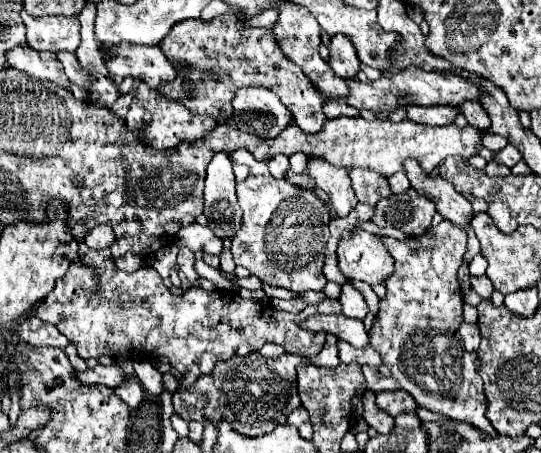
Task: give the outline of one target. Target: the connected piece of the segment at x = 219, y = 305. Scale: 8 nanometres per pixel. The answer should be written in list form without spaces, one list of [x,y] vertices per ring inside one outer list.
[[[80,243],[80,261],[90,267],[98,267],[98,279],[94,281],[88,275],[88,269],[82,263],[72,265],[68,273],[56,281],[56,287],[44,301],[36,307],[36,315],[52,323],[64,333],[70,341],[76,343],[78,355],[82,359],[90,357],[100,357],[100,355],[110,355],[114,359],[156,359],[156,357],[166,357],[170,365],[180,373],[178,385],[180,389],[186,389],[196,381],[196,377],[204,373],[212,373],[214,365],[218,361],[226,361],[234,355],[250,355],[258,351],[264,343],[276,343],[282,345],[288,353],[304,355],[304,357],[314,357],[320,353],[324,347],[326,333],[312,333],[300,325],[300,321],[306,321],[314,313],[340,313],[340,301],[338,299],[324,299],[318,305],[306,307],[300,313],[286,313],[282,309],[276,309],[270,301],[252,301],[252,299],[242,299],[234,291],[224,291],[224,289],[214,289],[214,291],[204,291],[202,287],[190,287],[186,295],[176,297],[170,293],[170,289],[162,283],[162,277],[152,269],[144,267],[134,273],[124,273],[114,267],[114,259],[108,253],[108,249],[94,251],[86,245]]]

